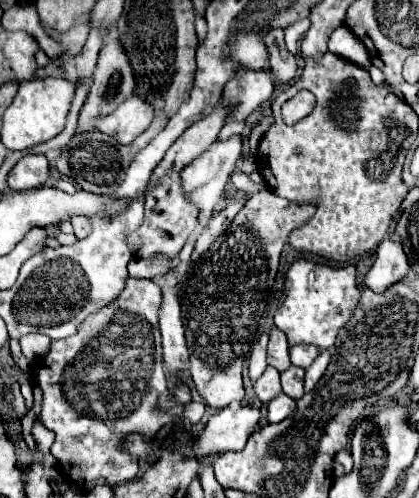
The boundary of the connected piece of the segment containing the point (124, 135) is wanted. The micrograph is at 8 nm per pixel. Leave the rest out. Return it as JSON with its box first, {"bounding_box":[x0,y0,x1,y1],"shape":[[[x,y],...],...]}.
{"bounding_box":[95,94,155,144],"shape":[[[131,94],[117,106],[115,112],[111,112],[109,116],[97,118],[95,126],[101,132],[111,134],[113,138],[119,138],[119,142],[129,144],[143,130],[149,128],[149,124],[153,122],[153,116],[155,116],[153,106],[143,96]]]}

